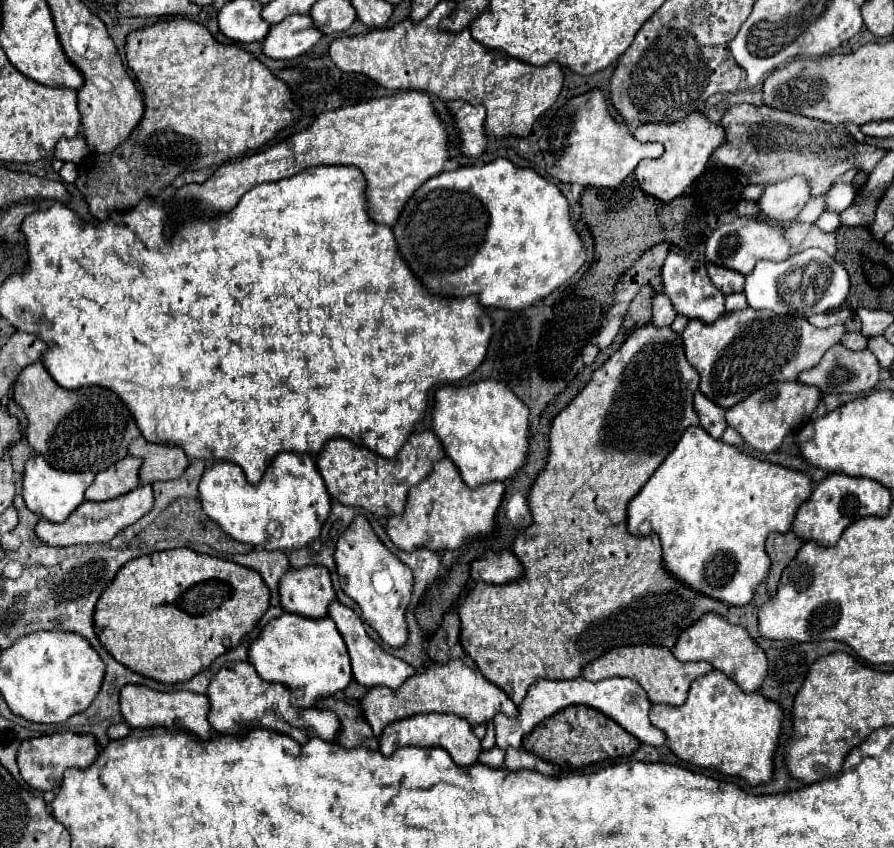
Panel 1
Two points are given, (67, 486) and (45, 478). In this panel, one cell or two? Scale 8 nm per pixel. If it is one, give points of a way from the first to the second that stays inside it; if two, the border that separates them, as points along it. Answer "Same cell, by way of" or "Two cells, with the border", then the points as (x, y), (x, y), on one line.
Same cell, by way of (56, 480)

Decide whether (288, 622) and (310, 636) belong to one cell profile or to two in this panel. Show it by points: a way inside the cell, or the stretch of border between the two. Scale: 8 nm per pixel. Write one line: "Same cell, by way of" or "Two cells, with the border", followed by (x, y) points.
Same cell, by way of (301, 623)

